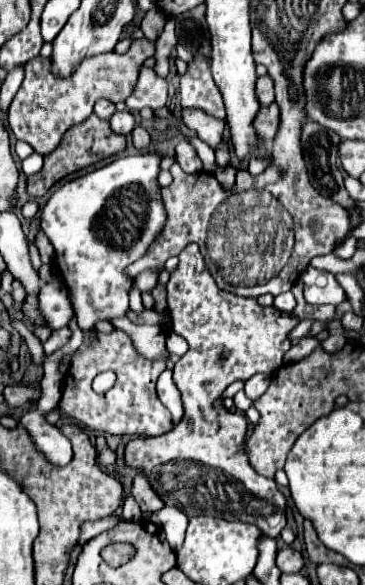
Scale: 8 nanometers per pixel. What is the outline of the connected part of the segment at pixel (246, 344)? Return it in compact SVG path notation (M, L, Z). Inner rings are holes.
M188 243L178 259L178 269L170 275L166 285L166 299L172 315L172 329L190 345L186 355L182 355L174 365L174 383L182 395L184 417L164 435L138 437L126 443L124 465L140 471L164 505L178 507L188 517L210 515L220 519L240 519L244 523L258 523L258 527L270 535L272 523L286 523L286 499L272 479L258 475L246 461L246 455L240 447L248 429L248 421L246 417L224 409L222 393L236 379L246 381L256 373L274 373L274 369L282 367L282 357L290 349L286 335L298 321L274 307L260 307L256 299L236 297L220 291L206 269L196 243Z

